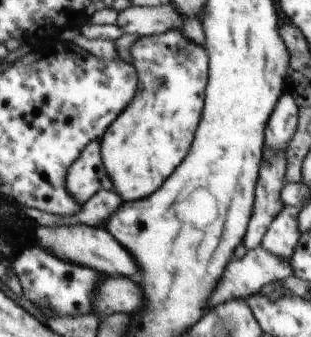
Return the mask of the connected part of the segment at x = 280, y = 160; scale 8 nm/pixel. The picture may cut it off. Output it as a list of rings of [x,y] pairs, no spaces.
[[[264,147],[262,150],[263,166],[258,172],[258,181],[254,190],[252,215],[244,236],[247,249],[257,248],[272,223],[272,220],[283,210],[284,204],[280,197],[281,189],[286,180],[286,150],[274,151]]]

